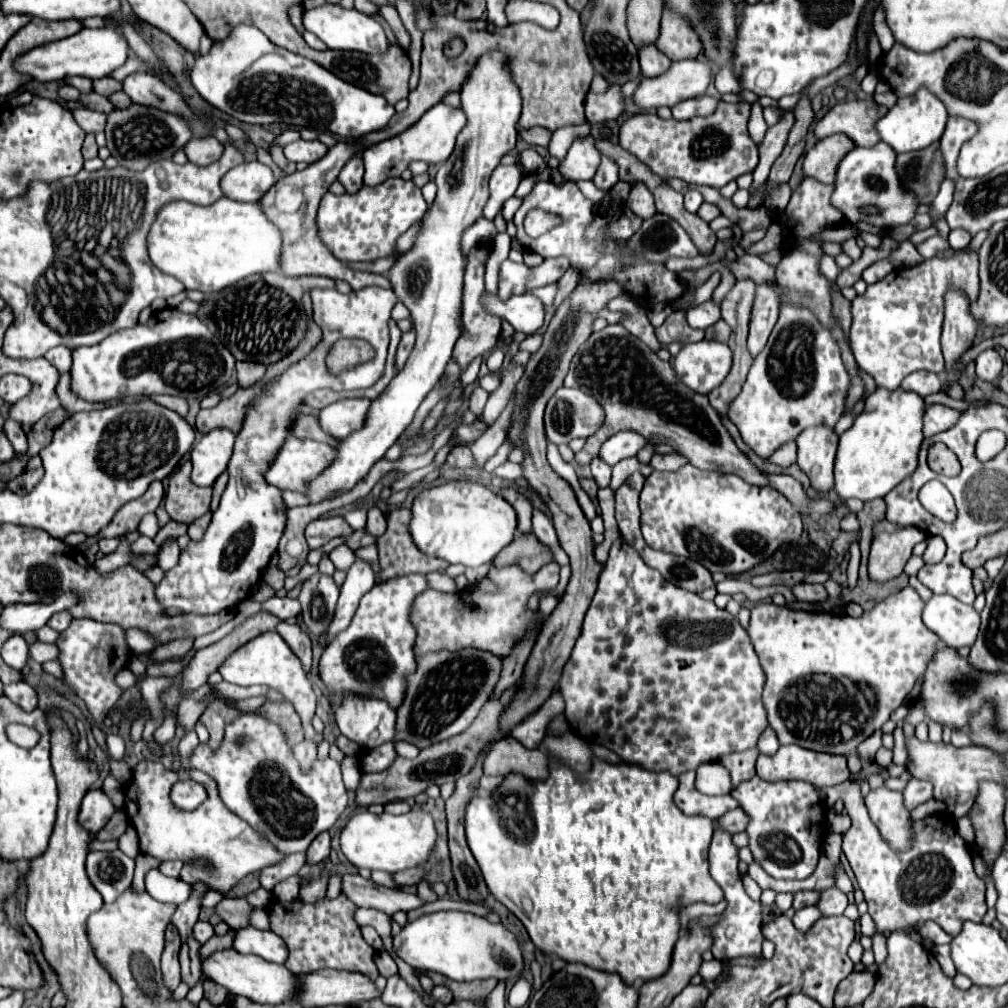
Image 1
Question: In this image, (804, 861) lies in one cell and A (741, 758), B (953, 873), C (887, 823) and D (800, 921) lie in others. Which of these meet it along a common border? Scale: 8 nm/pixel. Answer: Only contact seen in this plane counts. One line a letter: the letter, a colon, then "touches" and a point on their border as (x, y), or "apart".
A: touches (744, 782)
B: touches (821, 798)
C: apart
D: apart

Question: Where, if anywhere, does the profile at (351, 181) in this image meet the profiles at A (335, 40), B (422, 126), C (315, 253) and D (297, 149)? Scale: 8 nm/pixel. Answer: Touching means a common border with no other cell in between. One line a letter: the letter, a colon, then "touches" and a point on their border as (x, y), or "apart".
A: apart
B: touches (363, 167)
C: touches (344, 164)
D: apart

